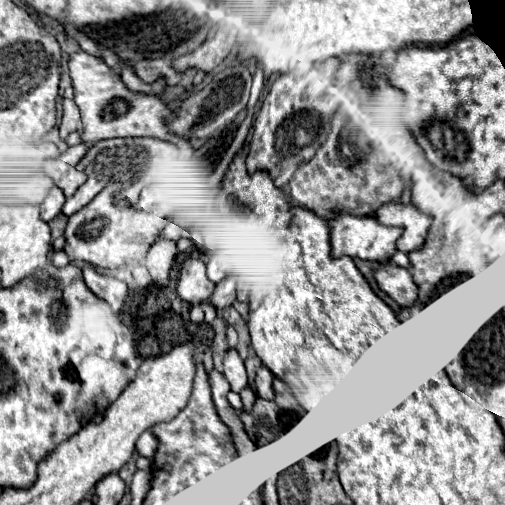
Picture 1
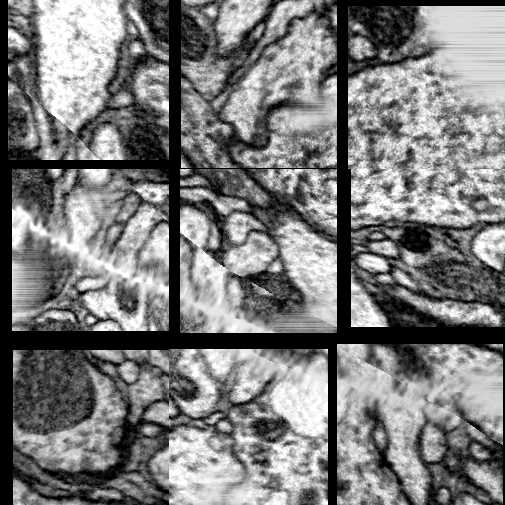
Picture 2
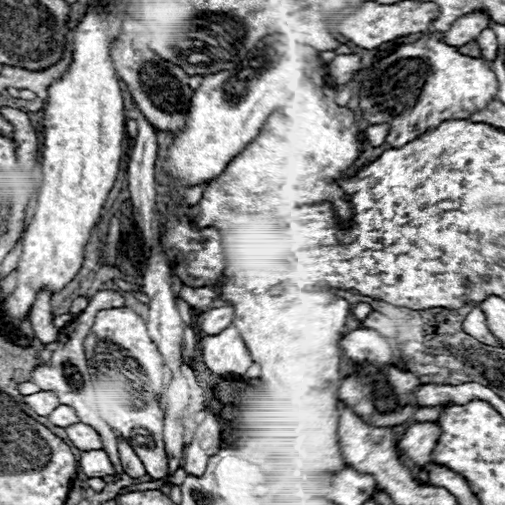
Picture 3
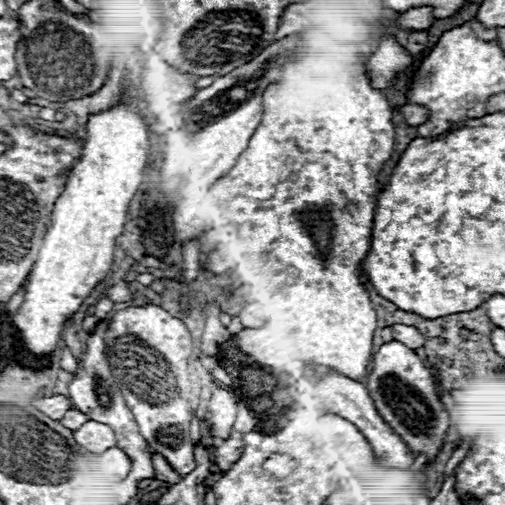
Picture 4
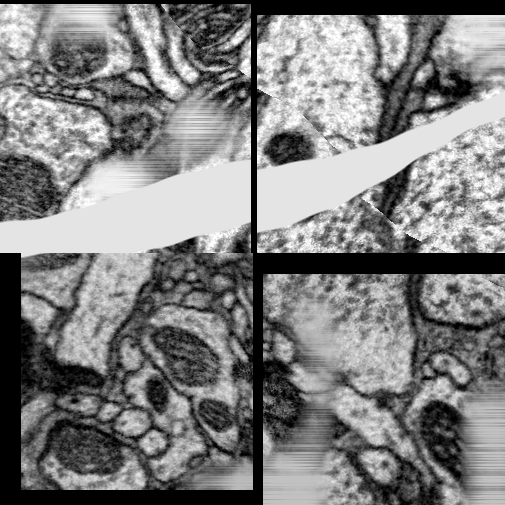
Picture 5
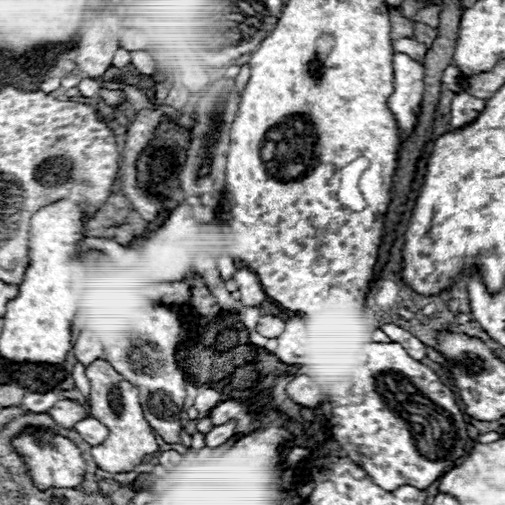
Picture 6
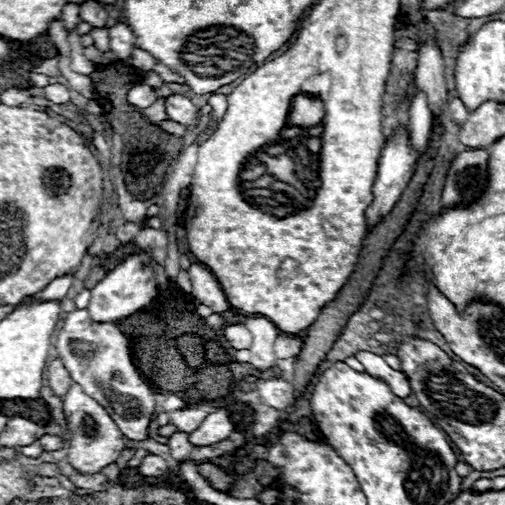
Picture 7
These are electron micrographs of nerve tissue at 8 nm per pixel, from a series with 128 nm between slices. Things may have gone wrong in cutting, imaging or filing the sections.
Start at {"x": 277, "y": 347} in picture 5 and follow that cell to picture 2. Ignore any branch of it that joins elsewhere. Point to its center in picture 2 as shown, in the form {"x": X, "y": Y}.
{"x": 235, "y": 229}

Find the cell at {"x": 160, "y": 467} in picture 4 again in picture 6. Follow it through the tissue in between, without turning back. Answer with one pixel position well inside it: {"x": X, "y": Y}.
{"x": 171, "y": 460}

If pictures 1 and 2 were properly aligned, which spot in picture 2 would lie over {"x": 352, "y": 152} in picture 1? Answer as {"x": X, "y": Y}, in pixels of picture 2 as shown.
{"x": 212, "y": 53}

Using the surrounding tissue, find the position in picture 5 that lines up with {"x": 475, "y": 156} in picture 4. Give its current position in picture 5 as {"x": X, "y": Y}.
{"x": 478, "y": 148}

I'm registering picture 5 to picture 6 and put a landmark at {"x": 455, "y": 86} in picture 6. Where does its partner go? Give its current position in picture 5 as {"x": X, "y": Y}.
{"x": 439, "y": 71}

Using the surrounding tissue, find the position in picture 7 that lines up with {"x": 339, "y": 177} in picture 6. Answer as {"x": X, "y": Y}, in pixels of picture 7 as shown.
{"x": 319, "y": 214}

